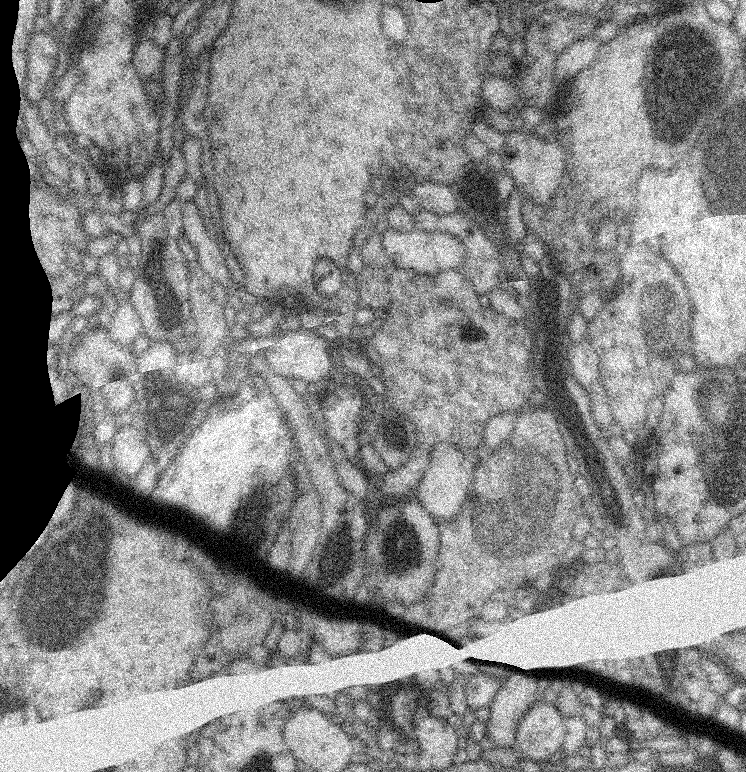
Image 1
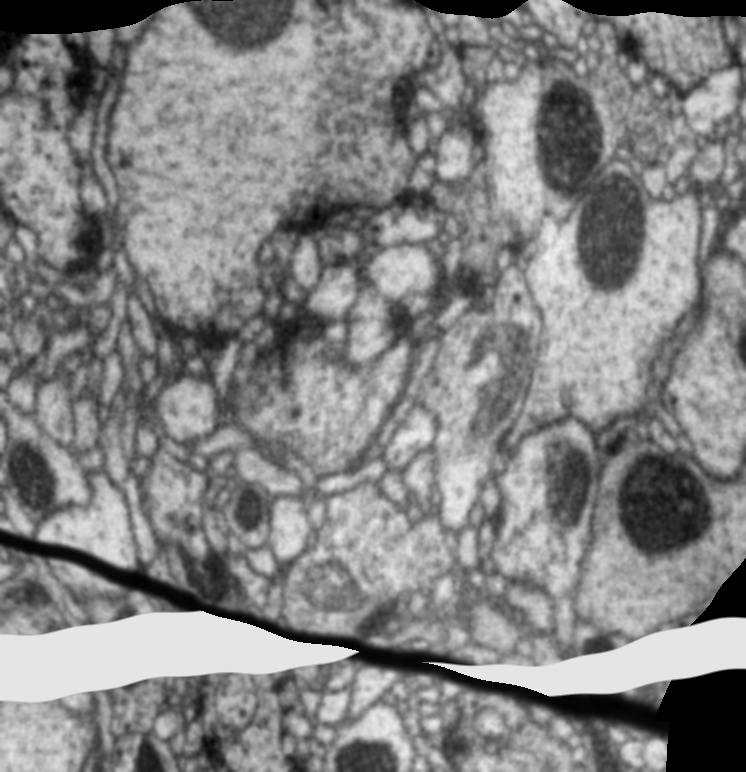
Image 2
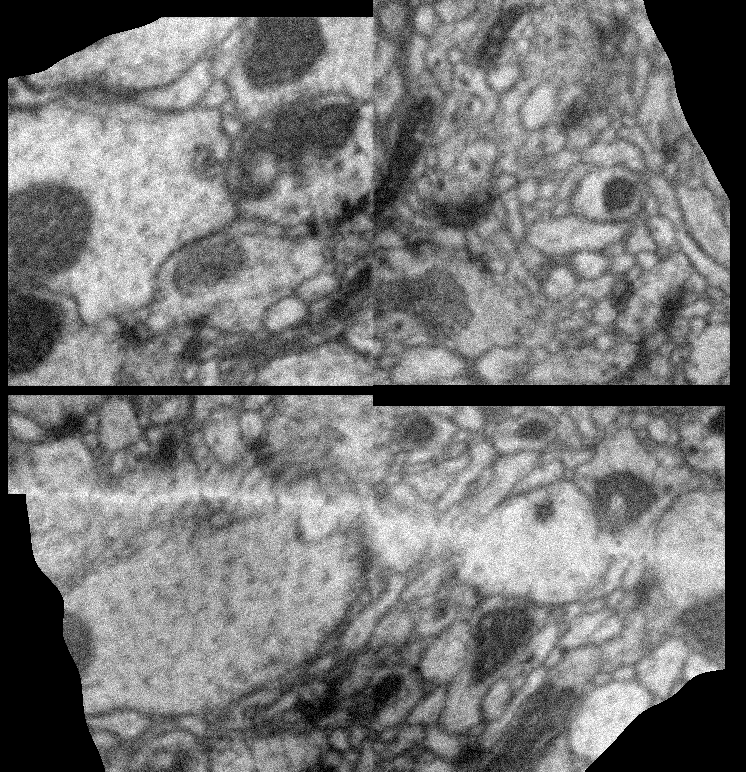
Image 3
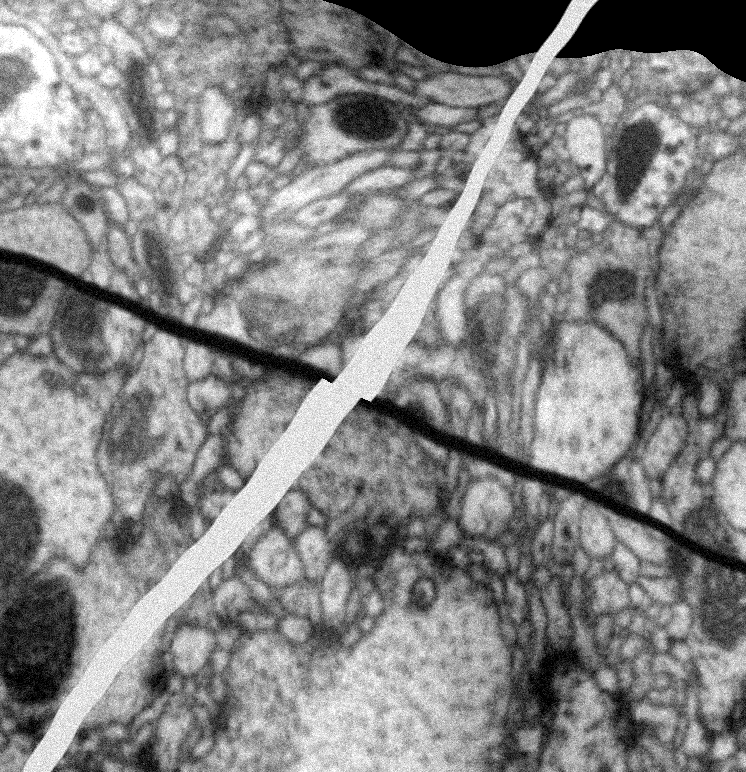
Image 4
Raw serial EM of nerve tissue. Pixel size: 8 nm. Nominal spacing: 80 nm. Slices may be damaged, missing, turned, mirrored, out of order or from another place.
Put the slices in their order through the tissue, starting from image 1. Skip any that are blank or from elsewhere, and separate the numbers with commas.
1, 3, 4, 2

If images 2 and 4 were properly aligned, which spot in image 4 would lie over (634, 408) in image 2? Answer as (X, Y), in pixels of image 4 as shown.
(8, 360)

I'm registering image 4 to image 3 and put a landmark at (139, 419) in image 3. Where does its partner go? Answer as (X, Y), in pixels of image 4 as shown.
(209, 617)

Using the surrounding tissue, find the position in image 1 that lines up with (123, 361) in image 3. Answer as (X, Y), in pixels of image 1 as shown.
(591, 192)

